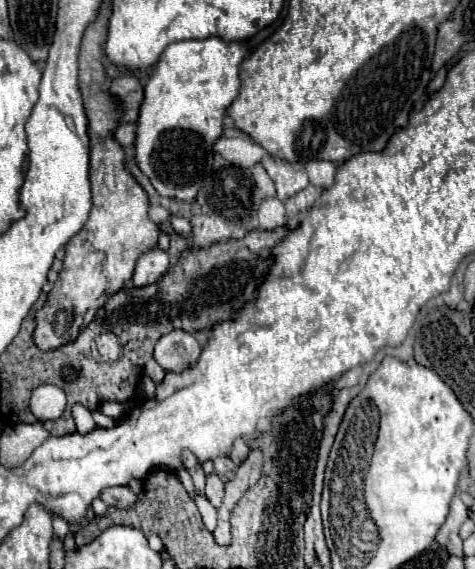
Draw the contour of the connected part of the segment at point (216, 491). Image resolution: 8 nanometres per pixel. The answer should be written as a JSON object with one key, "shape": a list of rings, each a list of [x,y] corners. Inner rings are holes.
{"shape":[[[216,474],[208,476],[208,480],[206,480],[206,498],[214,504],[214,508],[218,508],[224,498],[224,482],[220,482],[220,478]]]}

